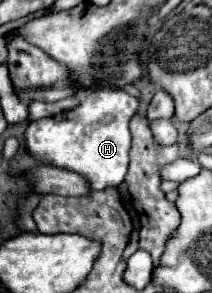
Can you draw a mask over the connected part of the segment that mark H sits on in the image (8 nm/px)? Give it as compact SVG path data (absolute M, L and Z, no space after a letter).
M95 91L75 109L33 121L25 131L27 149L61 169L71 169L87 177L93 189L117 187L123 183L129 165L131 133L129 121L137 113L139 100L124 91Z

